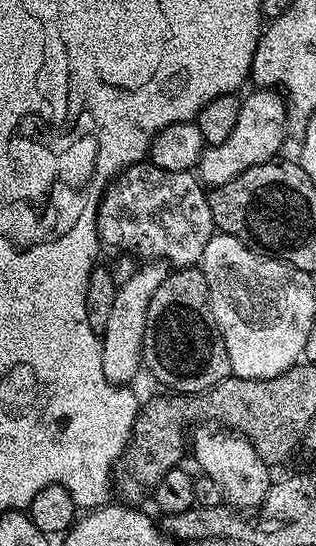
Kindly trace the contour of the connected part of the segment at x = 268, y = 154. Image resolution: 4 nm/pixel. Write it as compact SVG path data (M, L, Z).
M260 87L252 90L254 93L244 94L239 107L239 119L231 135L223 139L223 143L211 145L203 149L201 158L195 168L196 176L202 185L216 187L223 183L231 183L235 175L243 175L251 167L259 163L267 163L278 156L281 144L287 138L285 124L286 98L276 89L263 89Z

